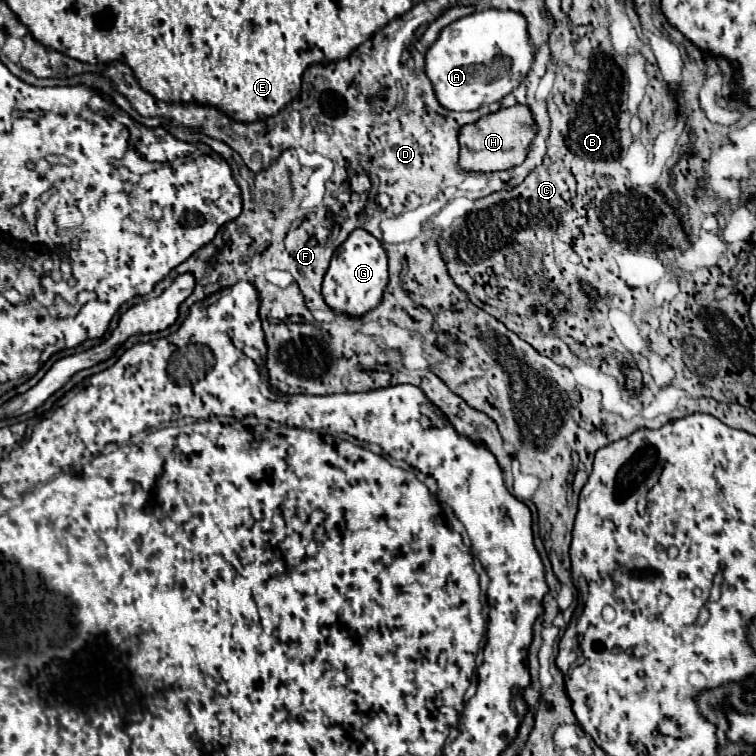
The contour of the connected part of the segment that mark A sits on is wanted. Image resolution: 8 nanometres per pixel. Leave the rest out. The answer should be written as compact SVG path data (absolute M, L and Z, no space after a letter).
M484 10L470 16L464 16L452 24L448 24L438 40L426 52L426 76L430 78L436 100L446 110L478 110L484 104L500 102L506 94L510 94L528 74L532 66L534 50L530 38L526 34L526 20L518 12L502 12L502 10Z

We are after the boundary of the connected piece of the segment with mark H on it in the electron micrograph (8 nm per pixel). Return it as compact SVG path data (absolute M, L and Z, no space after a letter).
M516 104L510 108L500 108L498 112L486 114L480 120L466 124L458 132L460 156L458 168L462 172L496 172L518 166L526 158L526 150L536 134L536 124L528 106Z

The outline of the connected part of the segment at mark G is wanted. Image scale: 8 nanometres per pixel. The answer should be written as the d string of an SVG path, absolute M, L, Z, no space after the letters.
M358 228L334 252L330 268L324 274L322 296L334 312L346 314L350 318L360 318L366 312L374 310L382 302L382 294L384 294L386 284L388 284L388 258L386 258L386 252L384 252L382 244L372 234Z

